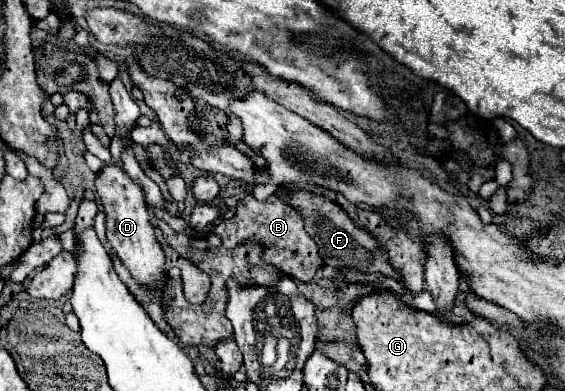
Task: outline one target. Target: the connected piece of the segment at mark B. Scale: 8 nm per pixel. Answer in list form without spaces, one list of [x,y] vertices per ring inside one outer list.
[[[245,193],[245,197],[239,201],[235,215],[227,223],[219,223],[215,227],[215,233],[221,237],[225,247],[233,247],[237,243],[243,243],[245,239],[261,241],[265,245],[265,261],[303,283],[311,281],[315,273],[323,267],[323,259],[317,251],[315,241],[305,233],[301,215],[293,209],[293,205],[281,201],[277,195],[271,195],[265,201],[257,201],[253,193]]]

